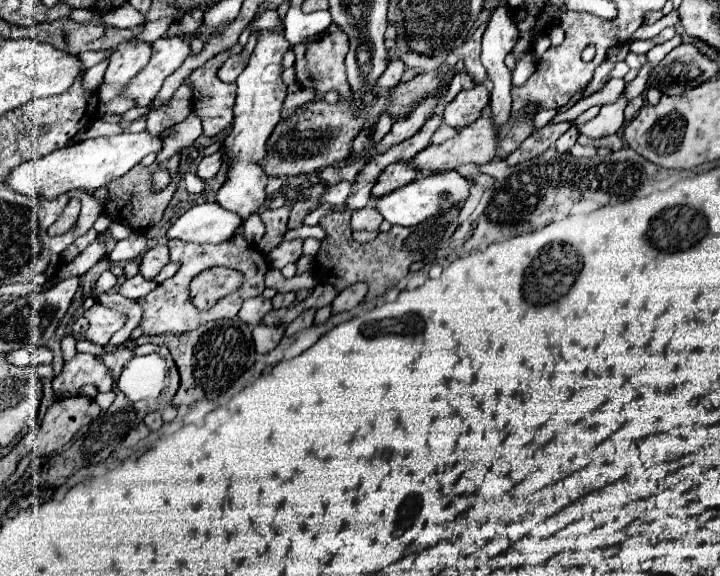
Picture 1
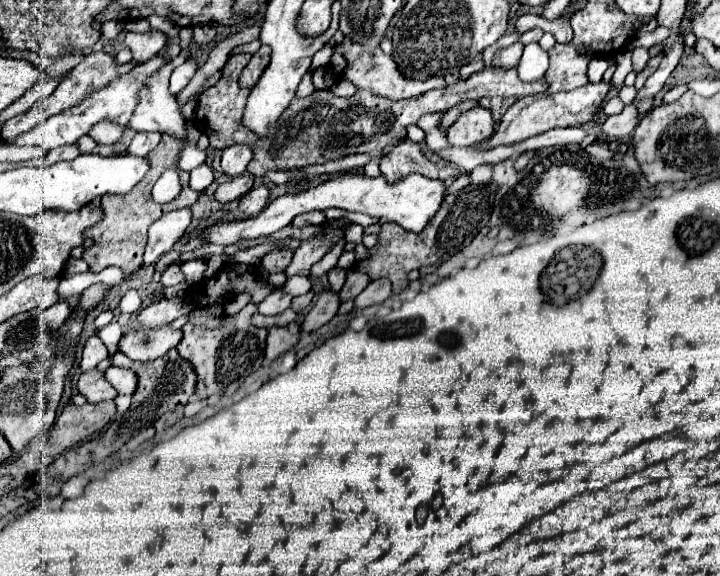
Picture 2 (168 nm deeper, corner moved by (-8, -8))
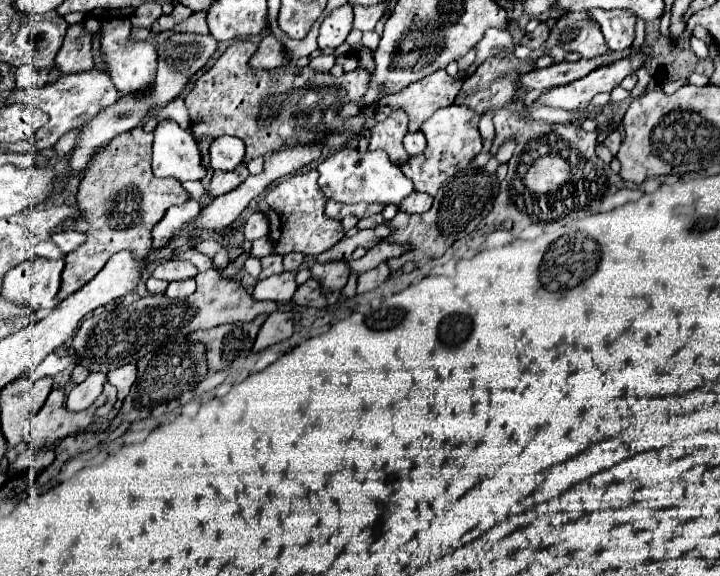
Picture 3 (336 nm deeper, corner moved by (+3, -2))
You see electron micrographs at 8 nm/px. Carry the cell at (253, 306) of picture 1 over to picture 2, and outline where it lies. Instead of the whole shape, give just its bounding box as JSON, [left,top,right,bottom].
[258,290,292,316]

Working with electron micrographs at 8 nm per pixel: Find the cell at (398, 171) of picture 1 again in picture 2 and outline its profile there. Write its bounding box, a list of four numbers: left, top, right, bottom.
[380,142,460,184]

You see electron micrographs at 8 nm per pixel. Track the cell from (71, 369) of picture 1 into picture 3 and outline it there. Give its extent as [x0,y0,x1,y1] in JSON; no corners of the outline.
[107,364,137,400]

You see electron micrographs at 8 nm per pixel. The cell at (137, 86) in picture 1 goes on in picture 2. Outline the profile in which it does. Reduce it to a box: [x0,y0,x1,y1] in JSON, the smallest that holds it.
[14,56,168,150]

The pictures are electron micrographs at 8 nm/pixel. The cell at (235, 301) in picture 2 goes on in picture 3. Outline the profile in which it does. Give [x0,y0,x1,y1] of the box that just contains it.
[311,260,349,292]

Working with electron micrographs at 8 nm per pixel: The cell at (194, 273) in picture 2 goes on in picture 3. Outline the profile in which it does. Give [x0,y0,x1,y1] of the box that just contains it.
[175,248,215,272]

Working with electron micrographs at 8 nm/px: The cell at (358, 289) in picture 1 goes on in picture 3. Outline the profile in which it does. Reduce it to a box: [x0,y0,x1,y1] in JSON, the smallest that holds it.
[357,262,389,294]

